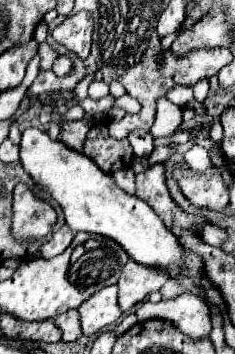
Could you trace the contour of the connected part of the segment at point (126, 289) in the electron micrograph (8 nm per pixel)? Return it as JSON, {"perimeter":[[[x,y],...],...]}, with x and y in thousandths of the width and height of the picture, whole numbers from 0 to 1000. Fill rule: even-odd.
{"perimeter":[[[549,734],[523,757],[506,797],[498,797],[515,876],[540,881],[574,859],[591,859],[626,831],[668,825],[711,797],[711,785],[719,785],[711,763],[609,751],[574,734]]]}

